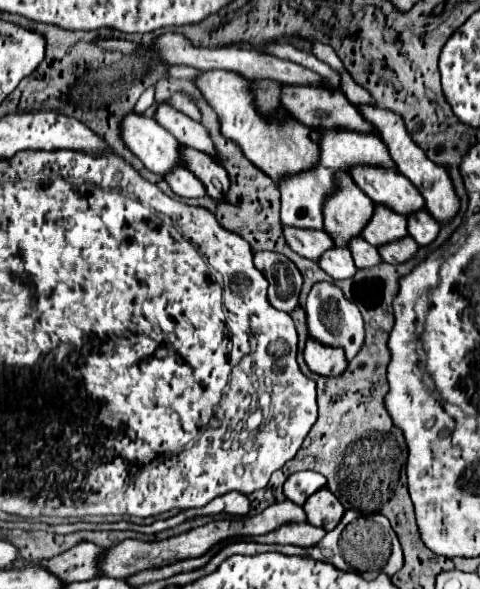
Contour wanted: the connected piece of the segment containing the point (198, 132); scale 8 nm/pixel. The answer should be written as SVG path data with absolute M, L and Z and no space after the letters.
M166 102L158 104L156 112L154 112L154 120L162 128L166 128L180 144L190 146L190 148L200 150L200 152L206 152L212 158L216 156L216 150L212 146L212 140L210 140L206 128L200 122L192 120L190 116L186 116L184 112L176 110L174 106L170 106Z

